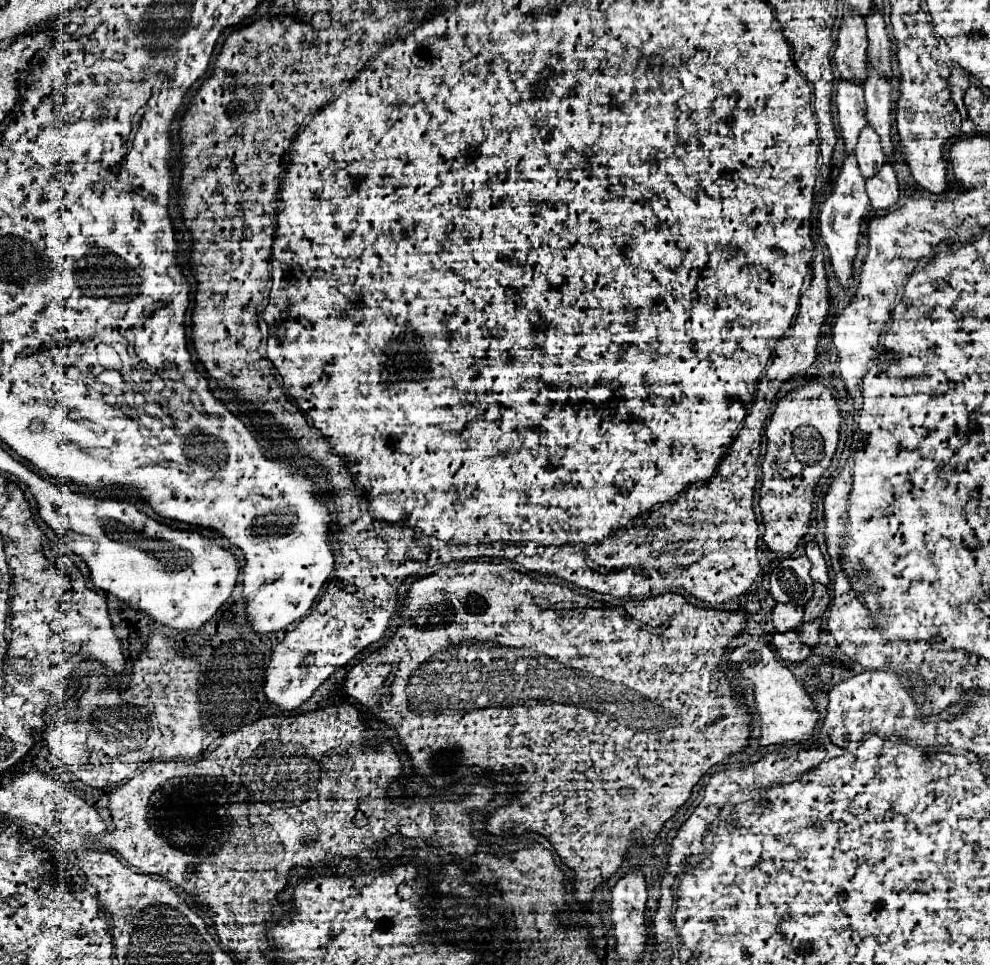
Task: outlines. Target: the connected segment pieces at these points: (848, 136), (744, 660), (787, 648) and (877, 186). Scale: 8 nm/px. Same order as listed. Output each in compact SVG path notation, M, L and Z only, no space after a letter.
M842 80L836 90L836 106L838 106L838 124L842 128L846 152L852 154L862 128L866 128L868 124L862 88L858 84L846 84L846 80Z
M752 642L752 648L750 644L736 648L730 654L730 664L738 666L740 676L754 684L756 708L762 722L762 746L784 744L788 740L806 742L812 738L812 732L818 722L818 710L804 684L794 678L794 674L782 662L776 660L776 654L770 646L762 642Z
M784 632L784 634L774 634L772 644L776 646L776 652L780 658L788 662L804 662L810 656L810 646L804 644L796 632Z
M884 164L878 176L866 180L866 192L874 210L892 208L898 202L898 182L890 164Z

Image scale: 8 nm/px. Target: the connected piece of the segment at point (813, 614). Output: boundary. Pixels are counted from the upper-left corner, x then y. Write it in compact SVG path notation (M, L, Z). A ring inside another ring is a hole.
M814 584L814 596L808 602L808 606L804 608L804 620L812 622L812 620L824 616L828 604L830 604L830 588L822 586L822 584Z

